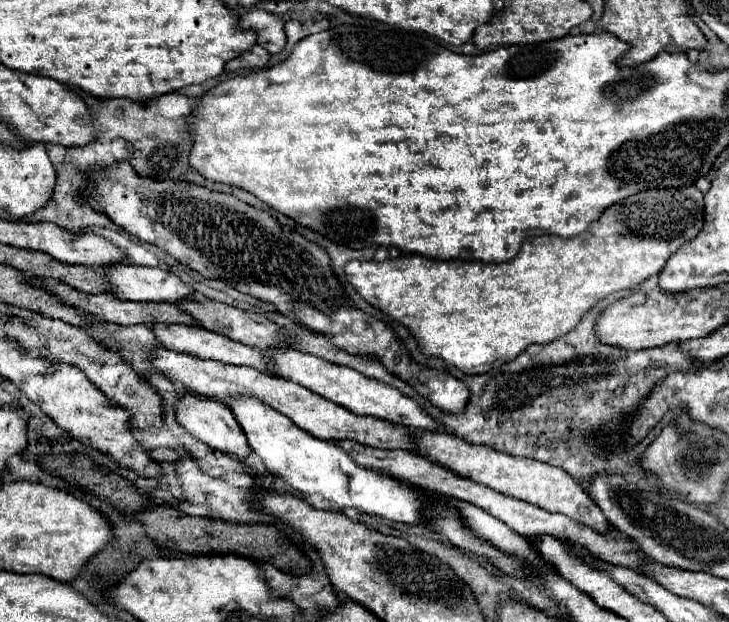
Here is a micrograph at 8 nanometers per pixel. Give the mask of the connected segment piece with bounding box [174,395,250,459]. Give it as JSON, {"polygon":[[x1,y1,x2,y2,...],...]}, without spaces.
{"polygon":[[180,395,176,401,176,421,180,427,184,427,190,435,200,439,212,449,224,451,224,453,234,453,240,459,244,459,250,453,250,447,246,443,246,435,242,433,242,427,238,427,238,421,234,419,234,413,226,409,224,403,218,403,214,399,206,397,196,397,196,395]]}

